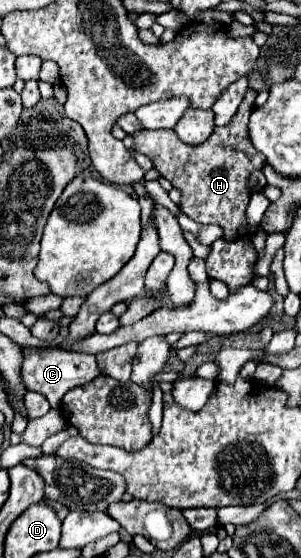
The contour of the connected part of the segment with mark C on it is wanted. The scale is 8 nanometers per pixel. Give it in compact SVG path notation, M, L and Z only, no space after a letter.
M51 347L51 351L27 349L27 351L23 351L23 357L25 357L25 361L23 361L21 375L23 375L23 381L25 381L27 389L45 395L53 409L59 409L59 399L63 399L63 395L69 389L85 385L85 383L89 383L89 381L93 381L95 377L101 375L97 357L95 355L87 355L87 353L55 351L55 347Z

